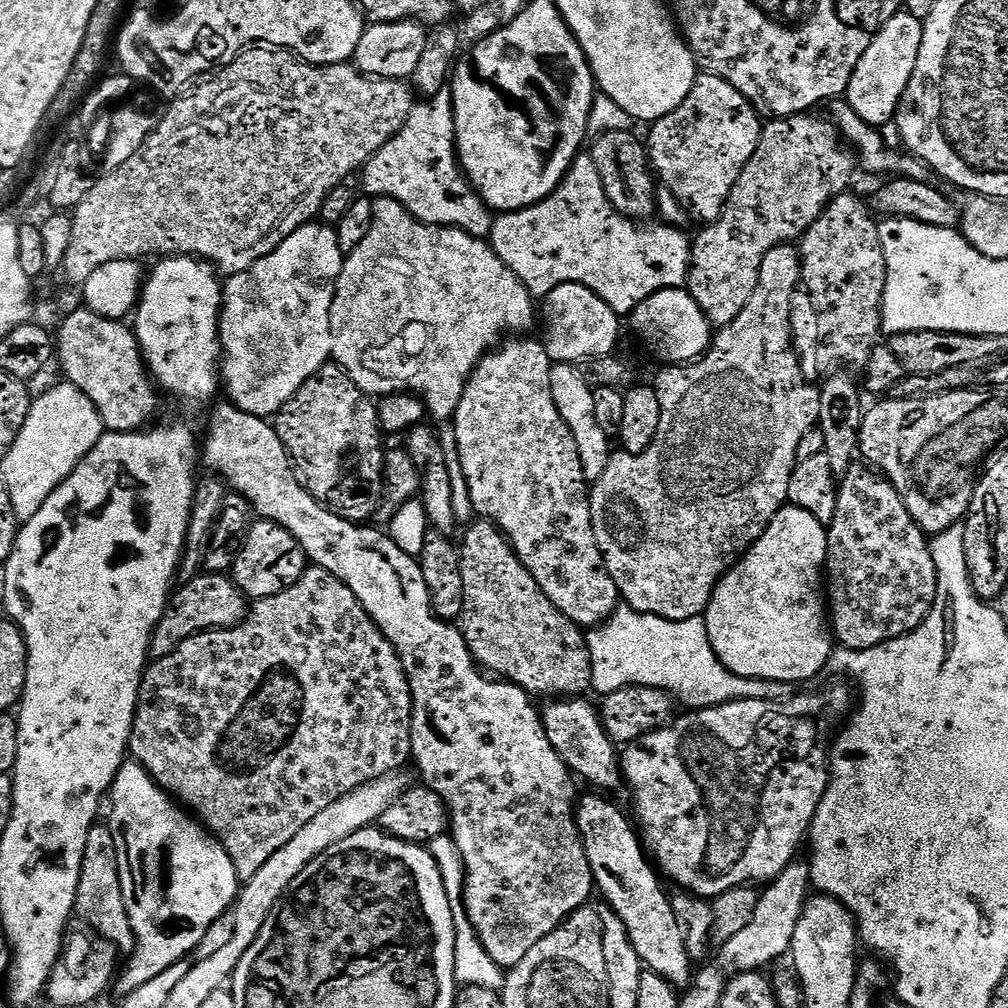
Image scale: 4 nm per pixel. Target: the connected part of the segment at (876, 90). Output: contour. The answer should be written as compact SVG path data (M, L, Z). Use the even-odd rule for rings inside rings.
M907 10L897 12L890 22L880 27L866 54L862 54L862 62L858 62L846 93L846 102L858 114L858 118L873 126L891 125L895 121L900 100L906 94L906 86L910 86L910 78L918 62L923 33L922 21L914 18Z

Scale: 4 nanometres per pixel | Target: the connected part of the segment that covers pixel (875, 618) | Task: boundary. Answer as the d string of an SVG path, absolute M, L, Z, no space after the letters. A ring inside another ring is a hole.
M853 462L839 481L834 518L826 531L826 604L830 609L831 631L843 647L870 650L910 634L928 617L938 590L930 540L912 521L910 510L906 510L898 490L889 480L863 463Z

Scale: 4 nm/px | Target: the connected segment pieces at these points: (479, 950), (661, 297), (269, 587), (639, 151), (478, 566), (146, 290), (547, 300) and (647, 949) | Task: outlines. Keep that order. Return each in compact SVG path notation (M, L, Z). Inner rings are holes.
M445 834L434 838L426 847L442 874L442 882L446 886L446 898L450 902L450 910L454 914L454 926L456 927L454 966L456 967L457 985L503 989L505 969L498 967L494 958L490 958L490 954L486 954L486 950L470 922L468 911L464 909L464 863L458 854L458 846L452 840L451 835Z
M687 287L667 288L666 290L658 290L658 294L650 294L650 298L643 300L630 313L631 320L632 328L640 335L641 342L661 360L659 363L664 366L679 366L699 360L708 351L714 335L713 325L708 323L703 310L698 306L698 302L694 302Z
M257 519L243 537L243 544L244 549L239 549L236 565L232 567L230 575L245 596L253 601L282 594L282 590L294 586L294 582L298 582L298 578L302 578L302 574L310 566L308 555L304 553L294 534L270 520Z
M635 131L611 132L595 137L590 144L590 154L594 158L594 166L598 166L598 174L602 178L602 186L610 198L610 202L624 216L631 216L637 222L646 222L657 215L656 193L658 180L648 159L645 145L636 137Z
M483 518L477 519L475 523L467 529L469 531L464 536L464 544L459 545L460 561L462 562L462 586L464 587L464 612L458 621L458 627L464 634L464 641L470 650L472 659L485 673L491 674L493 677L506 680L510 684L516 684L523 688L525 692L533 697L552 696L548 698L580 698L585 695L584 691L592 688L592 659L588 653L588 642L585 633L580 625L576 624L570 618L562 615L554 606L554 602L550 602L550 598L546 598L546 594L538 586L538 582L534 582L534 578L530 574L530 570L526 570L526 566L516 556L516 552L512 549L508 542L507 536L496 527L490 520Z
M194 256L164 258L153 272L149 271L142 288L142 299L134 309L134 331L140 351L146 357L148 370L157 381L164 380L164 388L188 400L208 400L222 388L220 365L220 305L222 284L211 264Z
M563 283L543 299L540 320L544 322L544 349L555 364L577 365L592 357L611 355L620 336L620 317L613 308L580 283Z
M600 796L579 797L576 825L590 862L595 891L599 895L601 892L608 903L605 905L622 918L622 926L626 926L626 934L630 934L630 942L634 950L638 950L638 958L645 969L666 978L666 982L676 985L677 989L687 989L694 976L694 961L688 954L688 937L672 909L672 896L664 893L661 877L633 821L629 817L628 820L618 805Z

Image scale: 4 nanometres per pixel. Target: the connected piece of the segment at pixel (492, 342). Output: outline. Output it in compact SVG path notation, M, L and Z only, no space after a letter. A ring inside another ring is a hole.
M381 196L372 200L374 210L374 226L370 226L370 234L358 245L358 250L347 253L342 266L342 274L336 283L336 297L330 310L330 330L332 331L332 356L337 360L339 371L355 387L361 388L365 396L369 398L381 398L393 396L396 393L411 393L424 401L429 417L448 422L453 419L458 410L458 404L464 393L472 372L480 364L480 361L493 351L509 334L524 334L532 323L538 320L538 304L532 293L526 290L526 286L498 258L498 254L492 249L487 239L466 234L460 228L443 228L437 224L423 224L421 220L415 220L413 216L398 202Z

